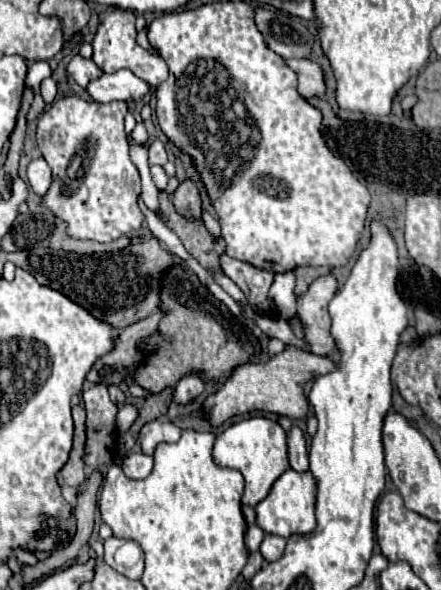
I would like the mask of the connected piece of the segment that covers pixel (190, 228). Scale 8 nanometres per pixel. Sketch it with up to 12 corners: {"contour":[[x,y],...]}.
{"contour":[[160,191],[166,225],[204,269],[220,271],[224,241],[206,231],[200,219],[174,211],[172,197]]}

